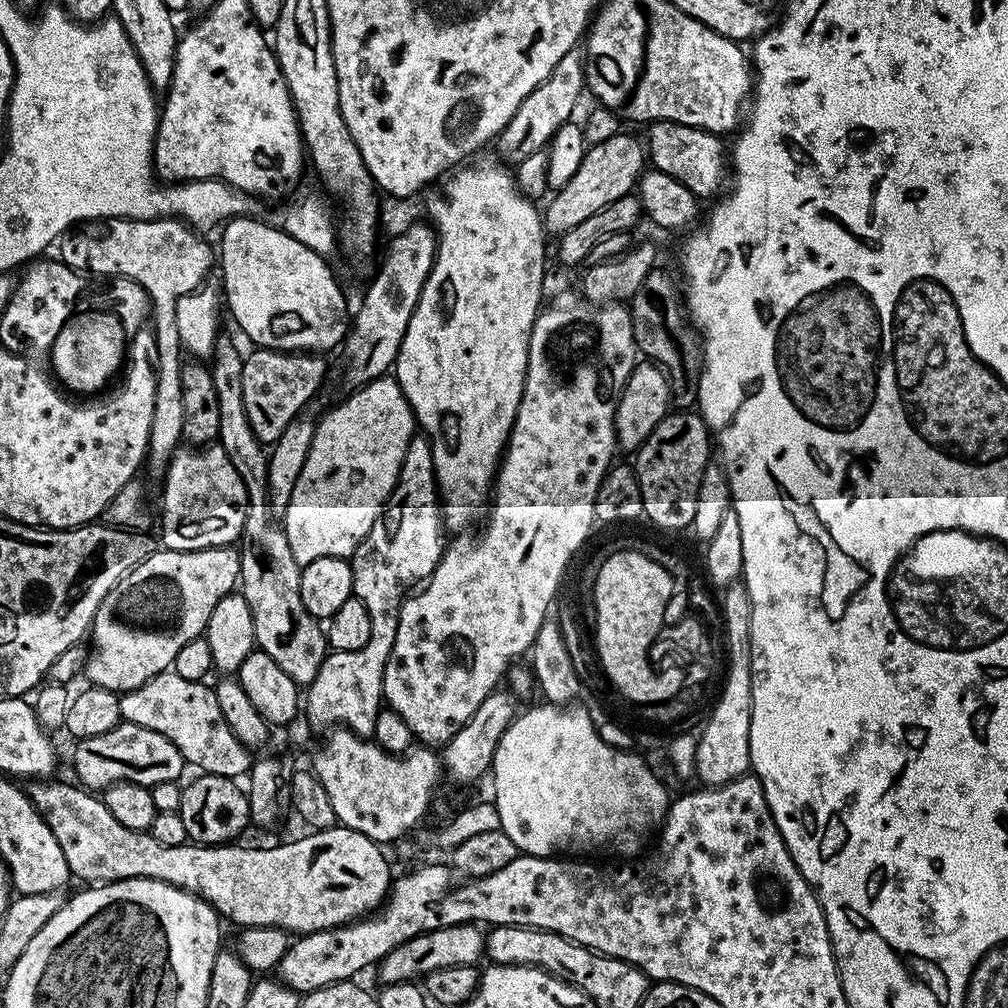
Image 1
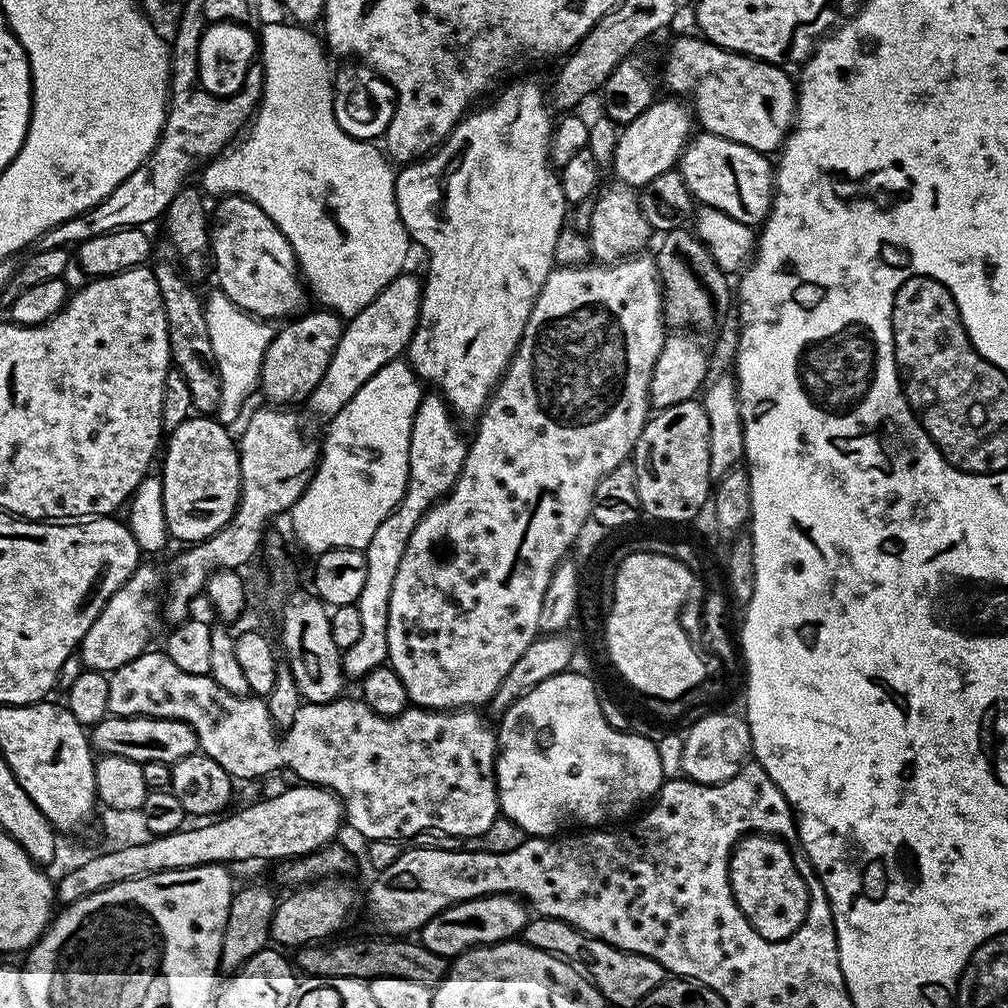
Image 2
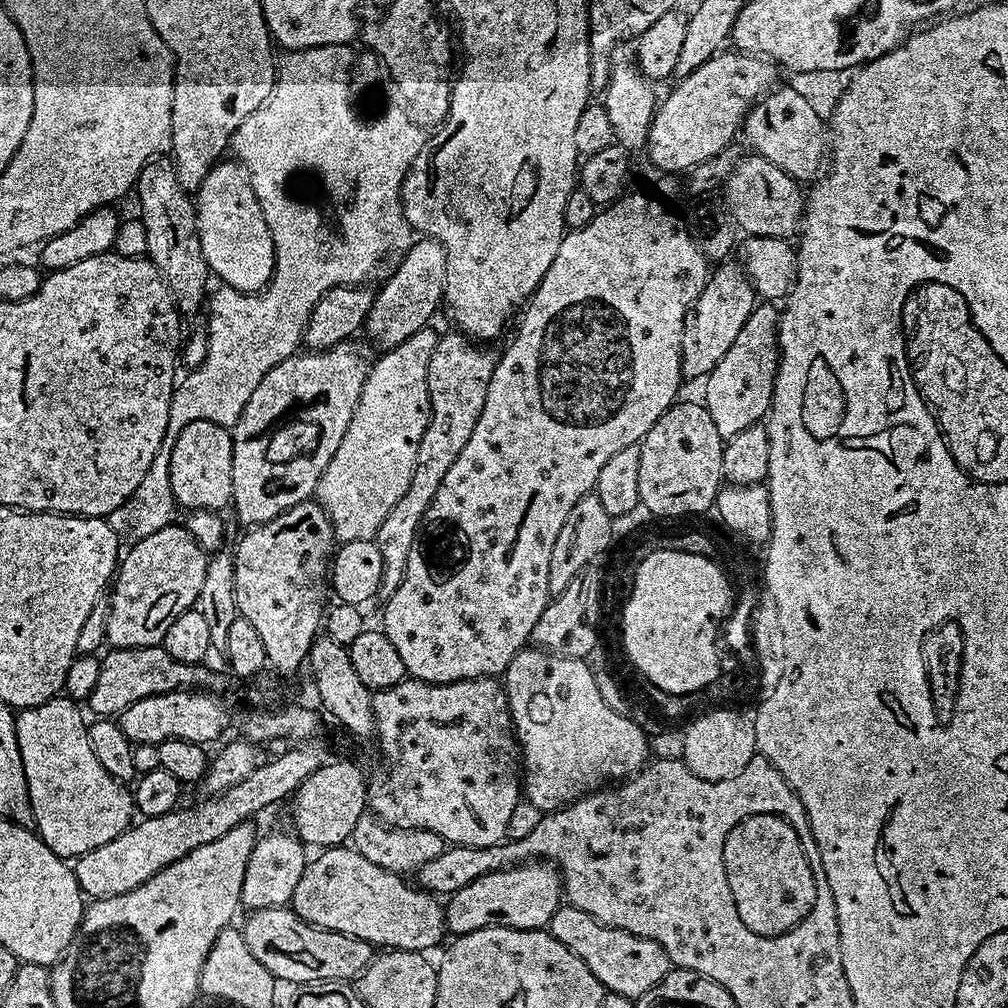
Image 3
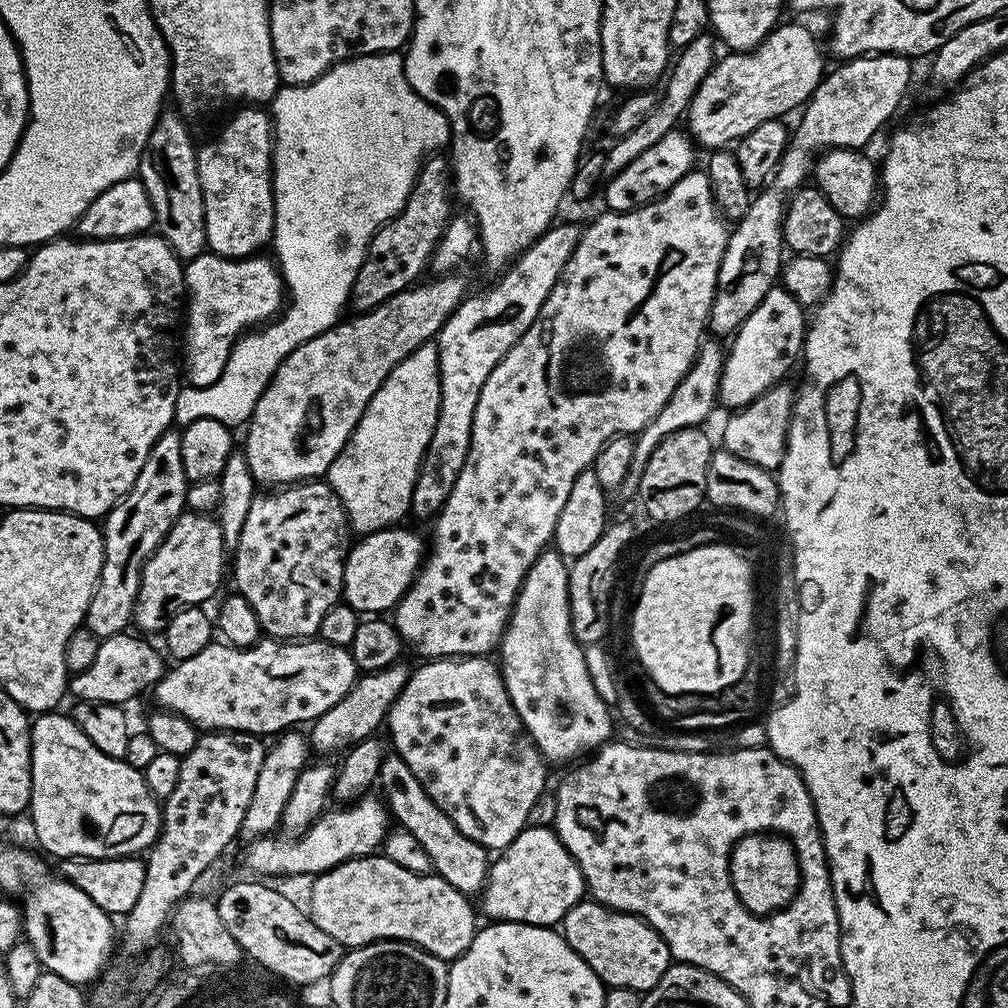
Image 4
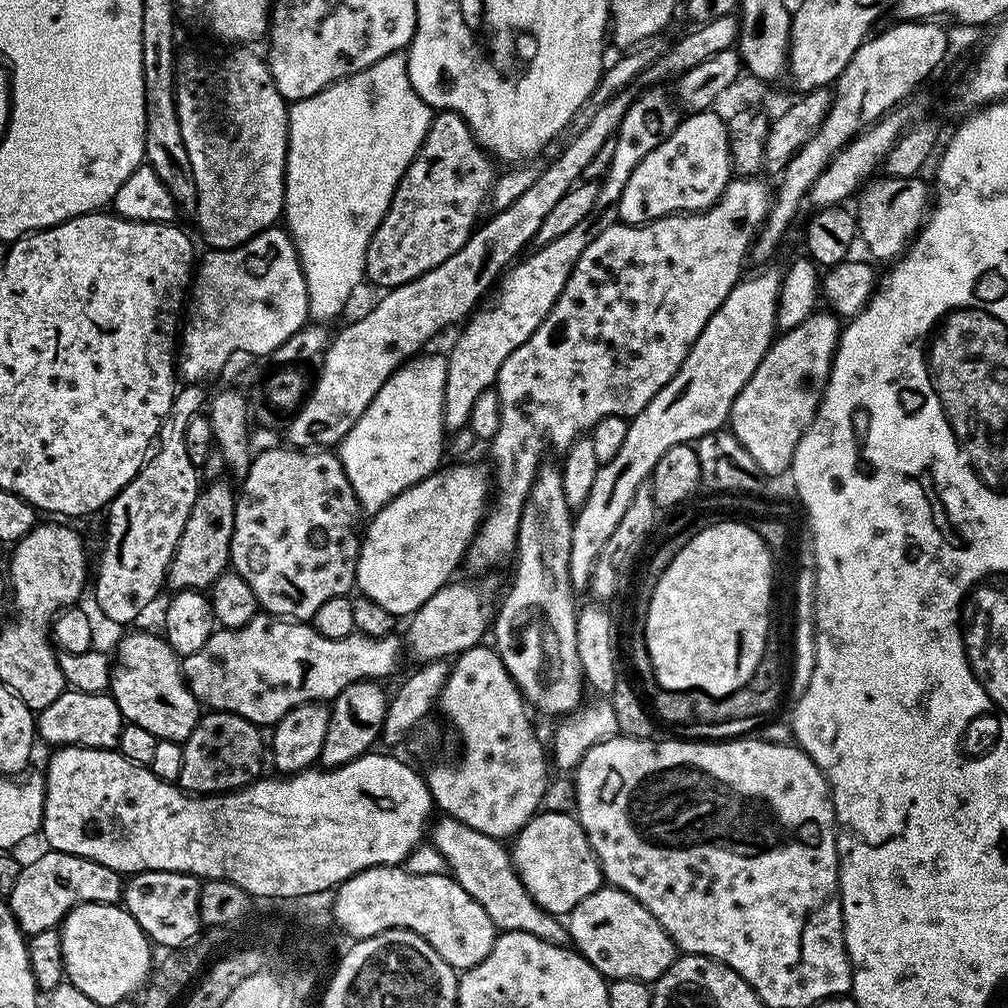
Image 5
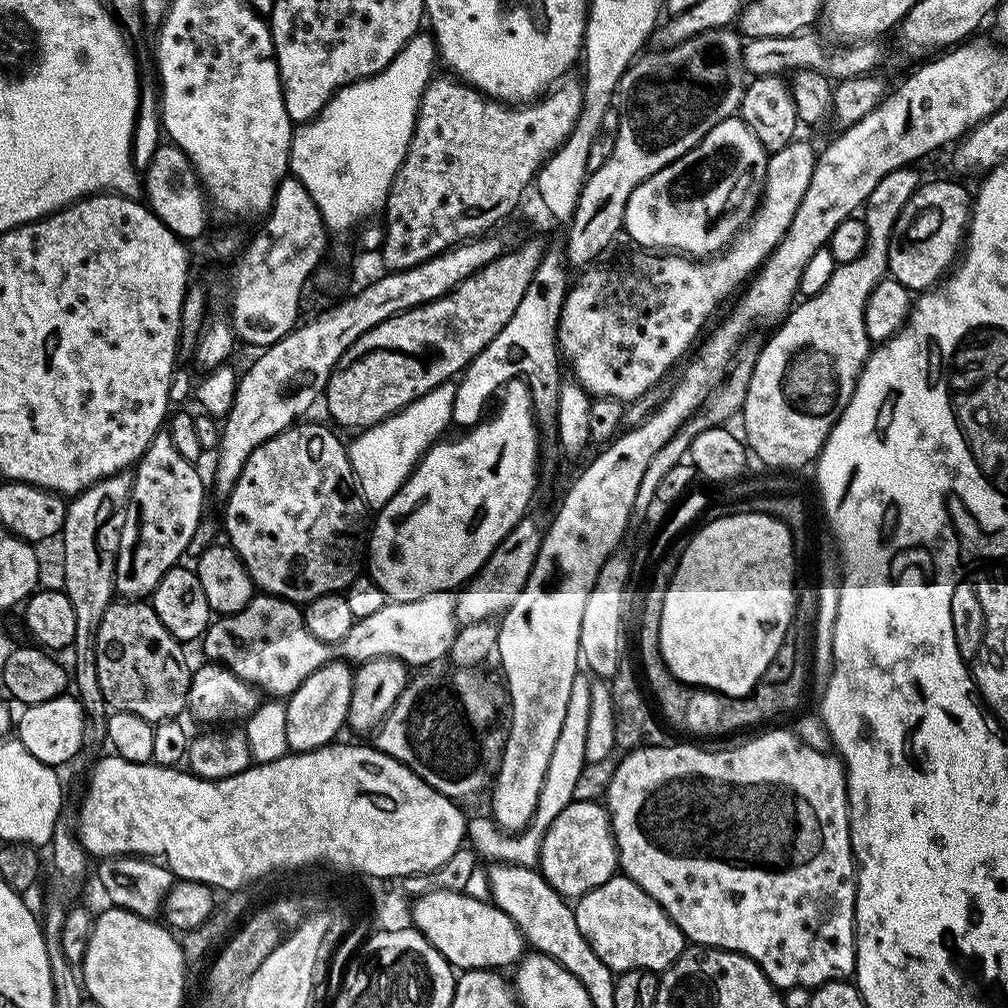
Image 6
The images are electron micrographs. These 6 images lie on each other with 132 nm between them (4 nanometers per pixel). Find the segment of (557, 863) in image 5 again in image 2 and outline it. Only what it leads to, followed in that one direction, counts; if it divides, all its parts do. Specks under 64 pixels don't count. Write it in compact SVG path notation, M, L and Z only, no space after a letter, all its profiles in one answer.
M501 894L498 896L479 896L473 900L463 900L457 904L452 904L446 910L442 910L430 922L426 922L420 927L418 933L419 943L426 946L426 950L434 950L434 954L442 954L449 958L461 956L464 952L470 951L471 948L481 948L487 944L503 944L505 940L511 940L519 937L528 925L530 919L530 909L523 900Z

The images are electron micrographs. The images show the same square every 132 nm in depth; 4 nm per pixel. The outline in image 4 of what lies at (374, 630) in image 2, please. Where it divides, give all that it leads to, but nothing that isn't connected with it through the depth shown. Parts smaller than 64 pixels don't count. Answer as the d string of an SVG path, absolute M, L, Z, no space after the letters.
M559 224L549 228L525 252L521 252L493 288L461 300L452 317L440 327L435 341L440 352L440 409L434 434L414 482L410 509L413 517L416 515L420 520L431 521L444 509L446 498L450 490L454 490L458 474L462 474L462 466L472 445L474 410L478 406L478 394L482 394L482 386L486 386L486 378L490 378L494 366L502 362L505 354L540 316L542 302L546 302L550 290L554 290L560 281L570 254L574 254L580 240L581 225Z

